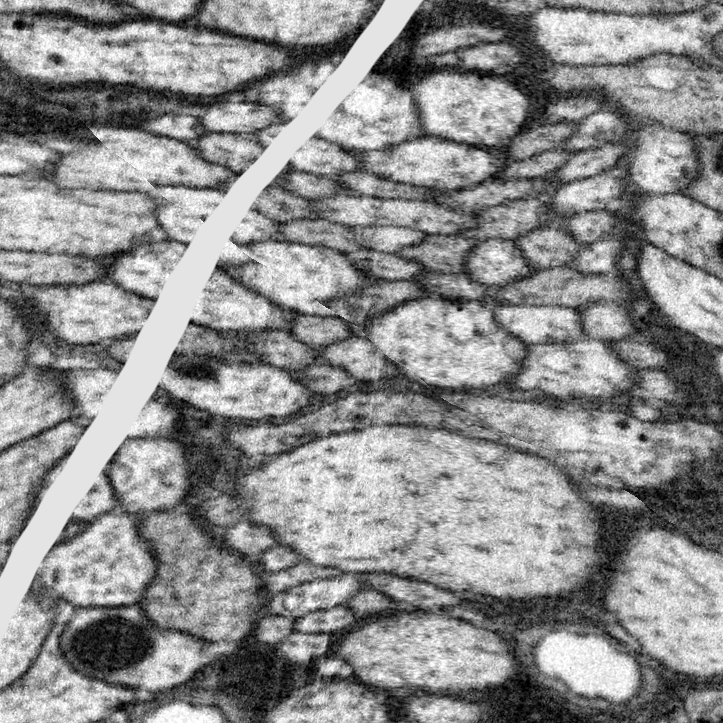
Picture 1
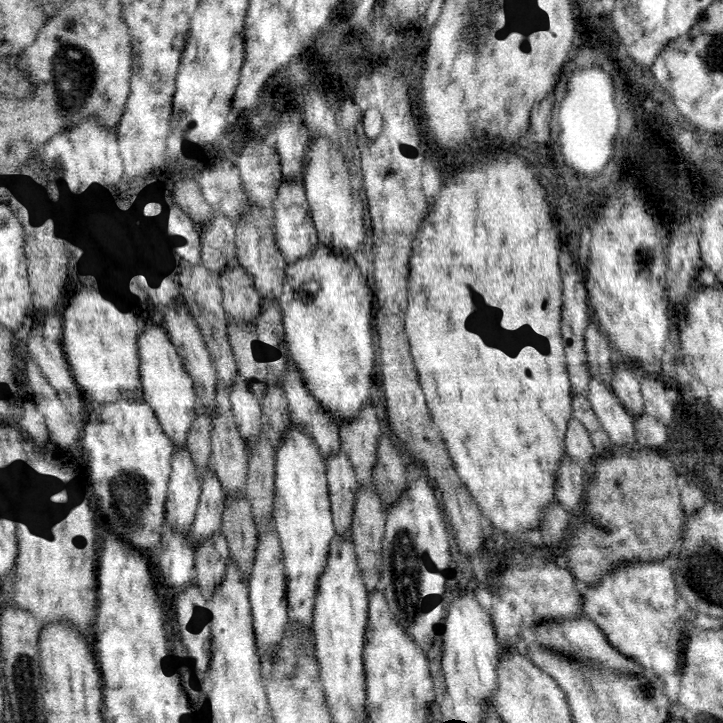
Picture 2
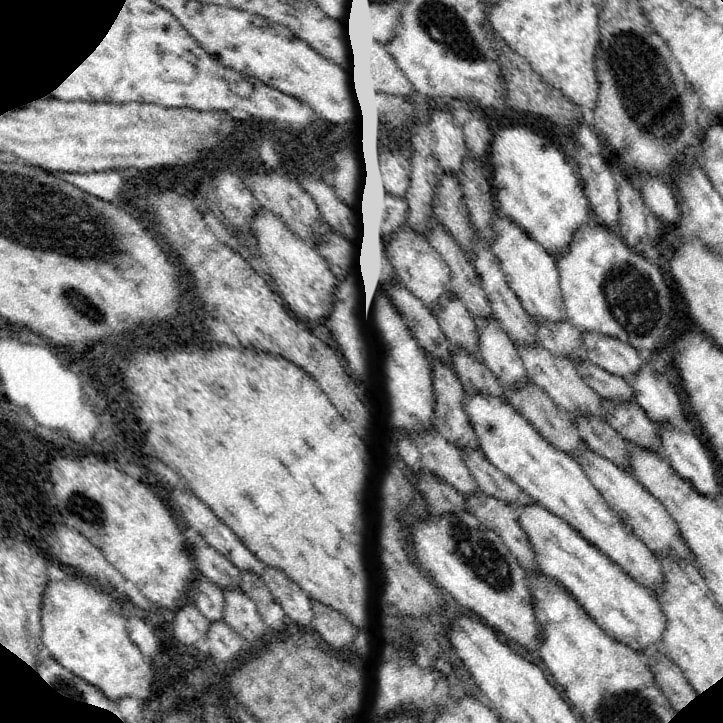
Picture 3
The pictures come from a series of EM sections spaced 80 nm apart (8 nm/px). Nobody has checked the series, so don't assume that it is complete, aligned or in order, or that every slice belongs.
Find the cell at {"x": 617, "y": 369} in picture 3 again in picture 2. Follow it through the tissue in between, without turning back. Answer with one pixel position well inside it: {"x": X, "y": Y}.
{"x": 184, "y": 493}

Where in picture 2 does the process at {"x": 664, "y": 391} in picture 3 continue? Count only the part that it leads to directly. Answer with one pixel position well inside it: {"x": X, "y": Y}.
{"x": 178, "y": 560}

